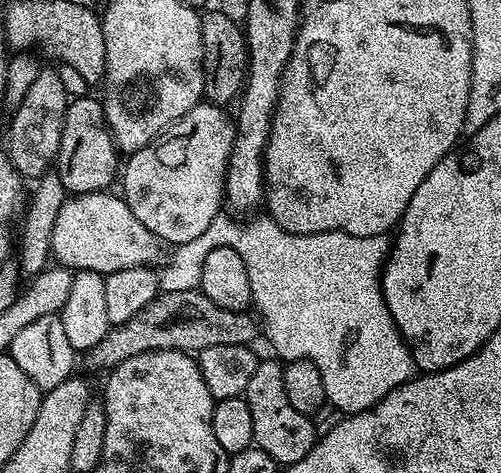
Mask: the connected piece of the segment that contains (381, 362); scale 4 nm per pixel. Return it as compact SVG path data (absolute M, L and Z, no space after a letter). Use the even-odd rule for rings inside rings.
M221 215L213 219L212 225L206 227L202 235L171 250L172 258L163 262L164 270L161 268L158 273L161 290L165 293L199 290L204 254L214 247L230 247L244 257L246 275L250 275L252 305L262 322L263 336L264 333L268 336L269 343L276 348L275 356L281 362L306 359L314 363L314 367L318 367L318 372L322 374L322 387L326 387L329 406L341 409L339 412L344 415L361 413L377 405L399 385L412 380L417 372L412 361L412 350L400 336L386 307L380 286L380 275L390 252L387 236L359 237L343 233L341 229L302 235L278 227L278 223L267 215L256 215L244 220L232 215Z

